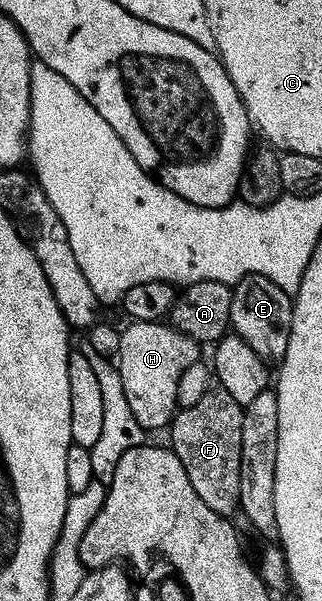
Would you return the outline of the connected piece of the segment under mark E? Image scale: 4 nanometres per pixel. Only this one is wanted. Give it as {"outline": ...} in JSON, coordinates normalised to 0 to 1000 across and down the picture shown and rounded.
{"outline":[[[801,454],[742,464],[720,476],[717,531],[720,552],[792,584],[829,604],[870,604],[891,591],[891,564],[904,564],[904,531],[910,529],[910,494],[882,488],[842,464]]]}

